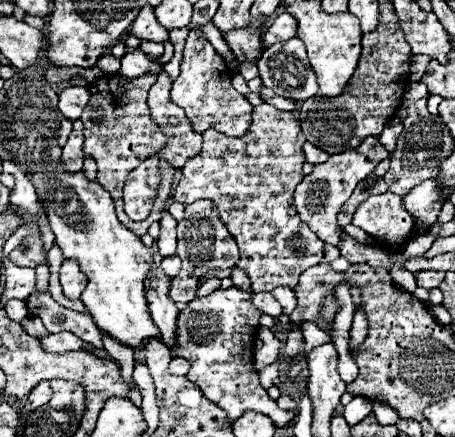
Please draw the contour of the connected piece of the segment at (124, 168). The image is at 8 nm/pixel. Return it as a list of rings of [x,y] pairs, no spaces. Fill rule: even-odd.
[[[109,74],[99,78],[95,84],[89,86],[91,100],[87,104],[87,108],[81,114],[81,122],[85,124],[85,144],[83,150],[87,156],[95,158],[99,170],[97,170],[97,180],[99,184],[103,184],[103,188],[113,196],[115,202],[115,210],[117,210],[117,218],[131,230],[135,230],[137,236],[147,234],[147,228],[157,222],[161,218],[161,210],[167,206],[167,200],[171,196],[171,184],[173,184],[173,166],[169,166],[167,162],[161,162],[161,184],[157,190],[157,198],[153,204],[151,214],[143,220],[143,222],[133,222],[129,220],[129,216],[123,210],[123,184],[127,174],[137,168],[147,156],[155,154],[157,148],[163,148],[165,136],[159,130],[157,124],[153,124],[149,112],[147,112],[147,92],[149,88],[155,84],[157,76],[139,76],[139,80],[123,80],[117,74]],[[93,110],[103,110],[103,120],[97,124],[95,120],[91,120],[91,112]]]

